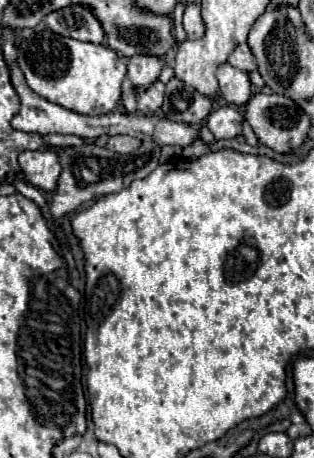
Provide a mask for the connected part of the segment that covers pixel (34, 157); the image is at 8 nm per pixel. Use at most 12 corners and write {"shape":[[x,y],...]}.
{"shape":[[54,150],[22,152],[26,180],[54,192],[62,166]]}

